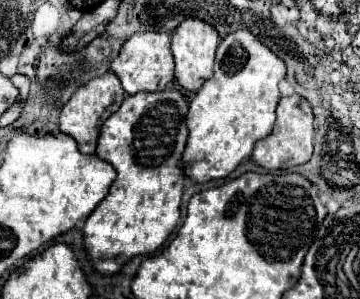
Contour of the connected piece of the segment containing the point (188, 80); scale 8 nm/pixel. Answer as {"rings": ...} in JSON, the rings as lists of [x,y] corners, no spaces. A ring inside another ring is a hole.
{"rings":[[[186,18],[172,34],[172,56],[174,56],[174,80],[190,92],[196,92],[208,76],[212,76],[214,66],[214,54],[220,44],[220,36],[216,36],[216,30],[208,26],[206,22],[198,18]]]}

